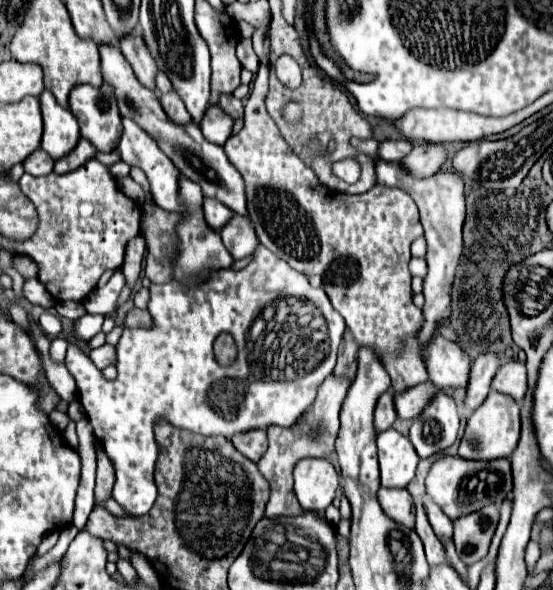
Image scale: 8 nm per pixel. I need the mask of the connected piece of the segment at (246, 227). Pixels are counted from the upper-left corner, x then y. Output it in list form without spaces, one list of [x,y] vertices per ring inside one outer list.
[[[232,214],[232,220],[228,220],[228,224],[224,224],[224,230],[220,230],[220,236],[222,236],[224,246],[236,260],[250,256],[258,246],[256,232],[246,216]]]

